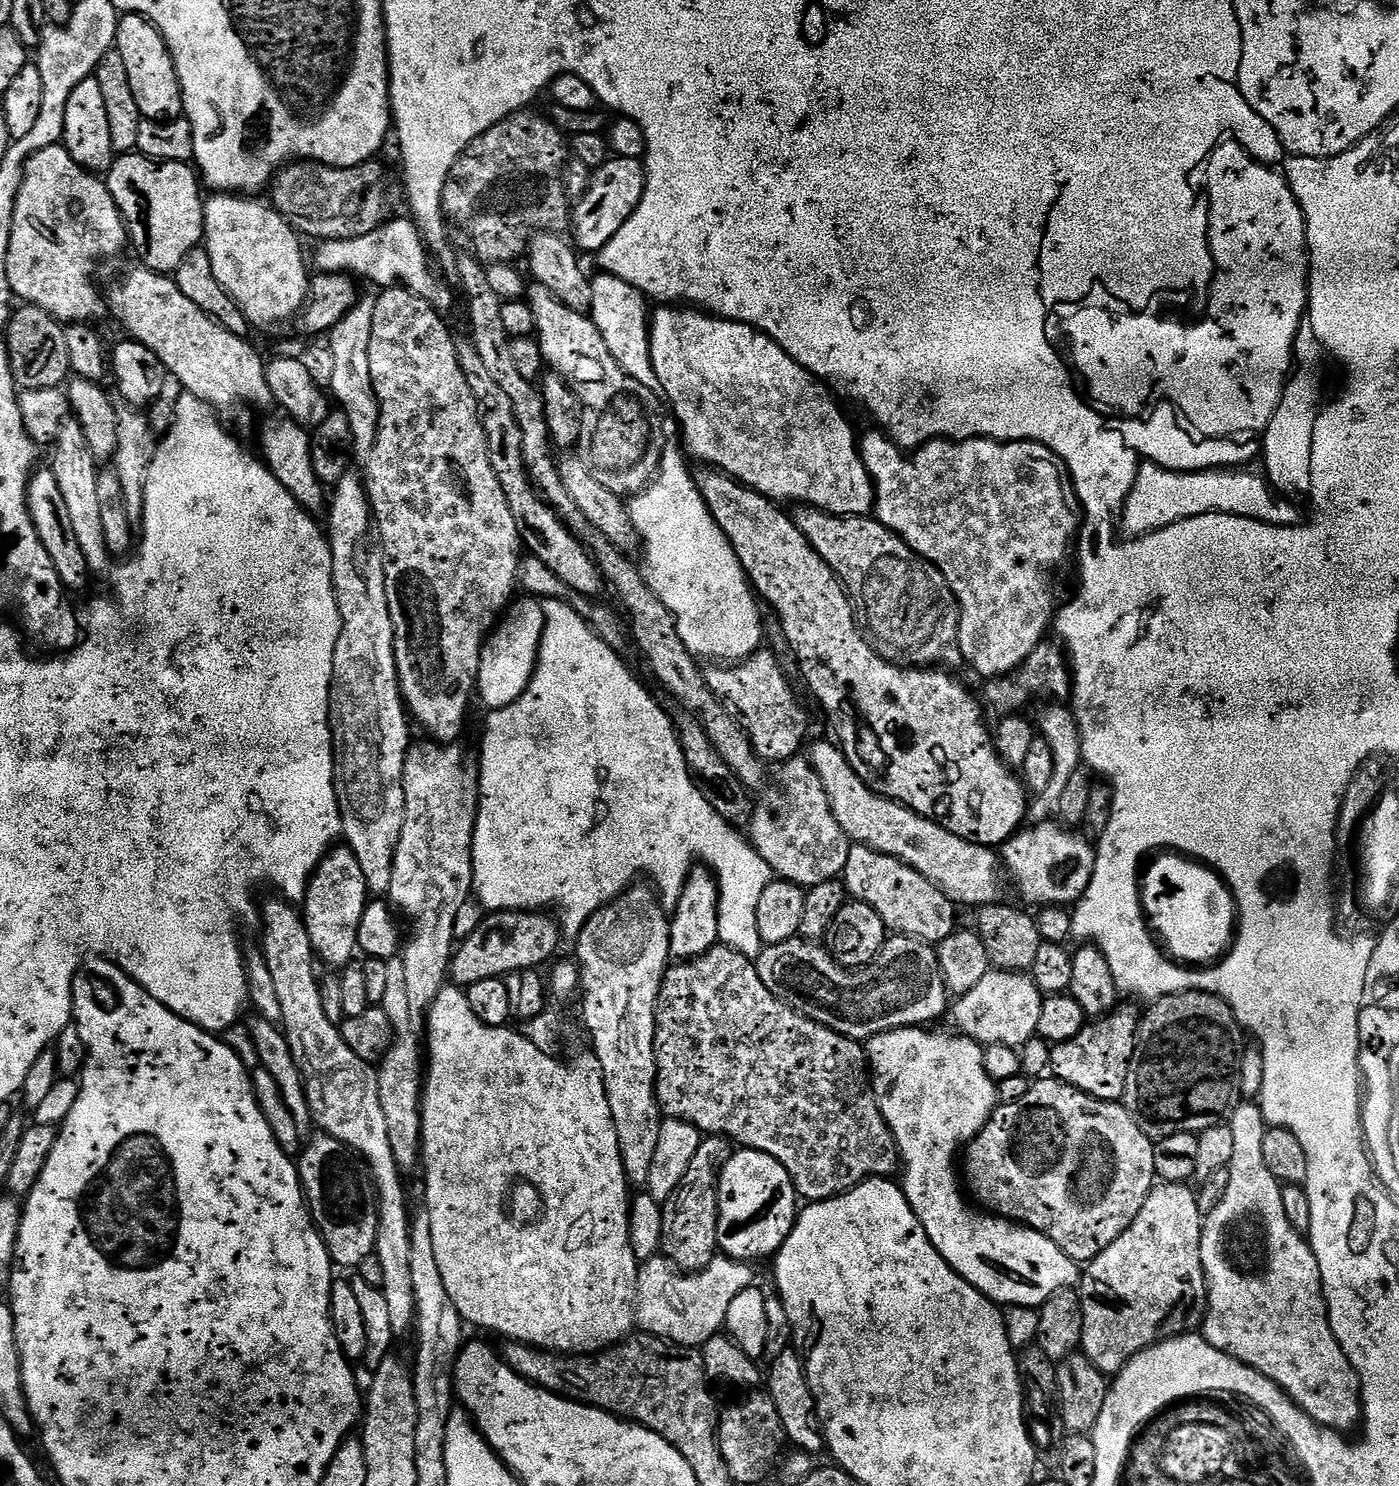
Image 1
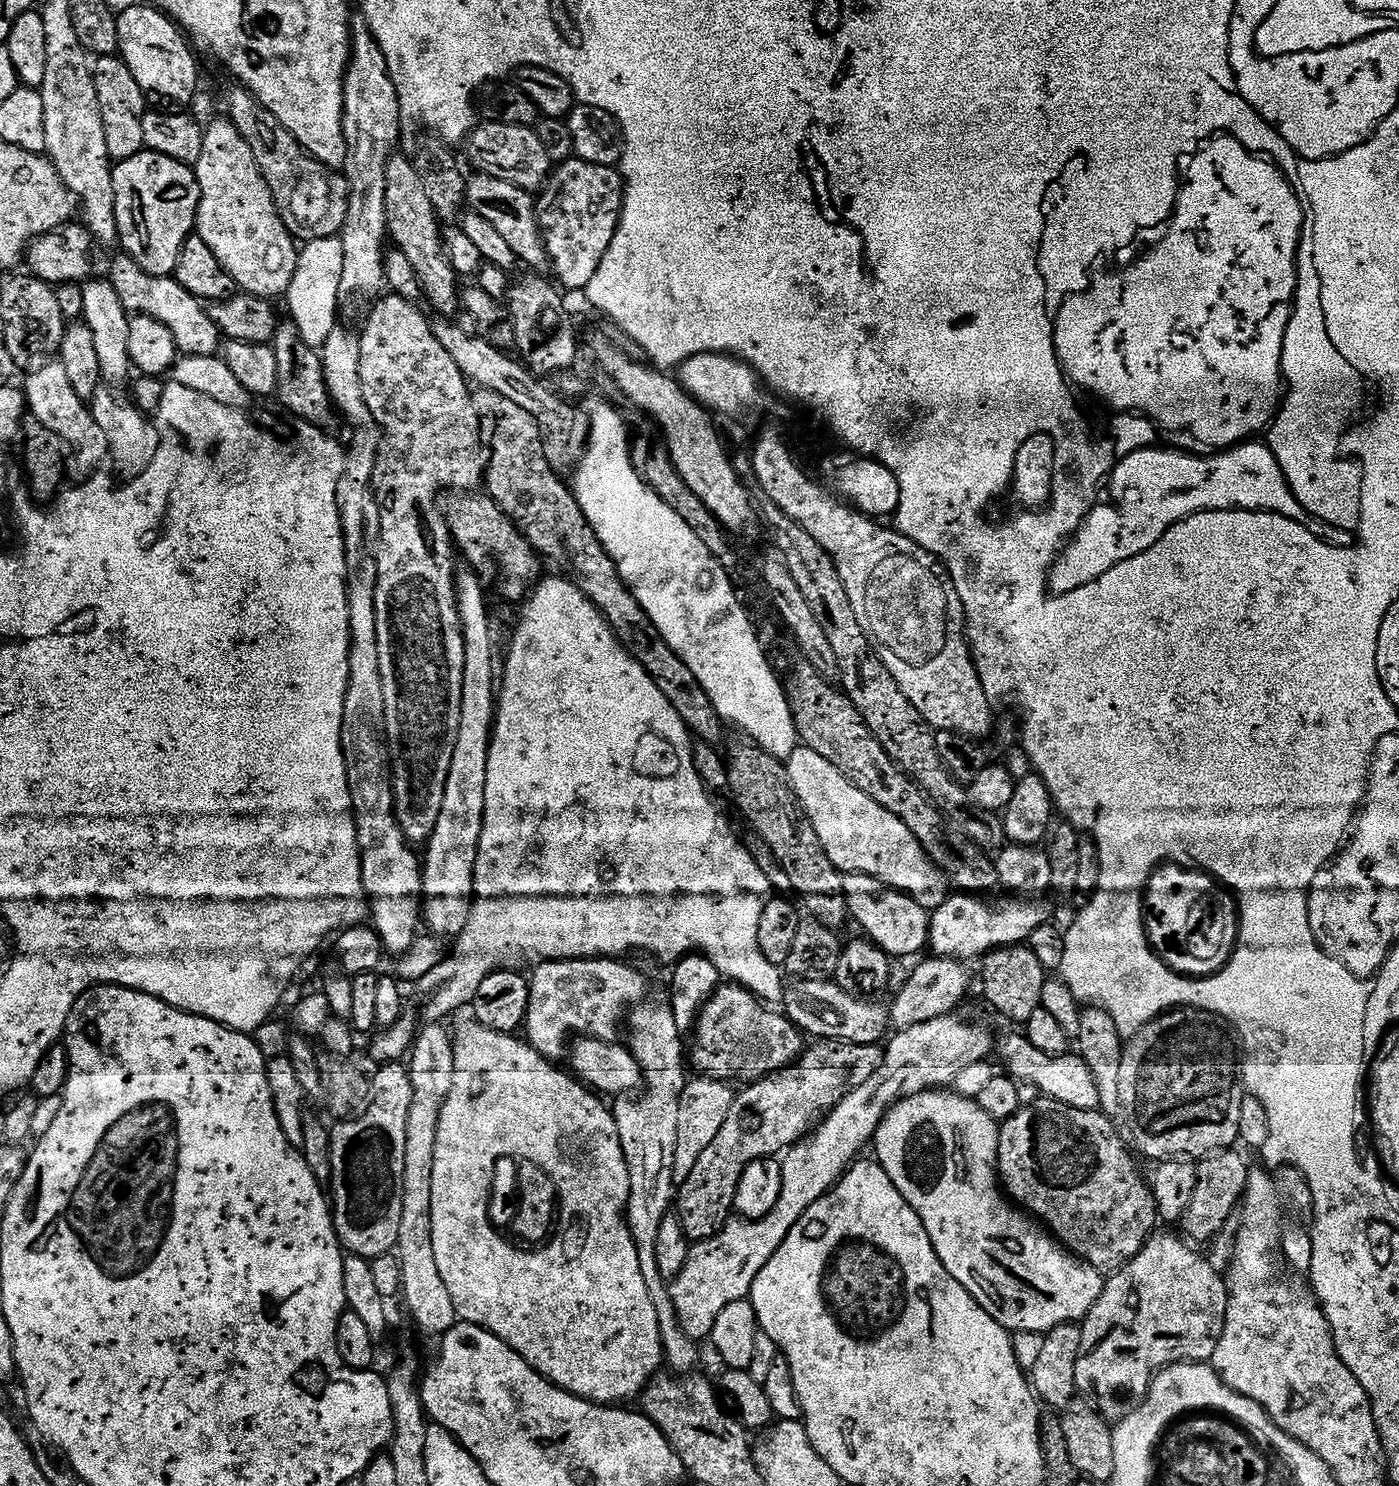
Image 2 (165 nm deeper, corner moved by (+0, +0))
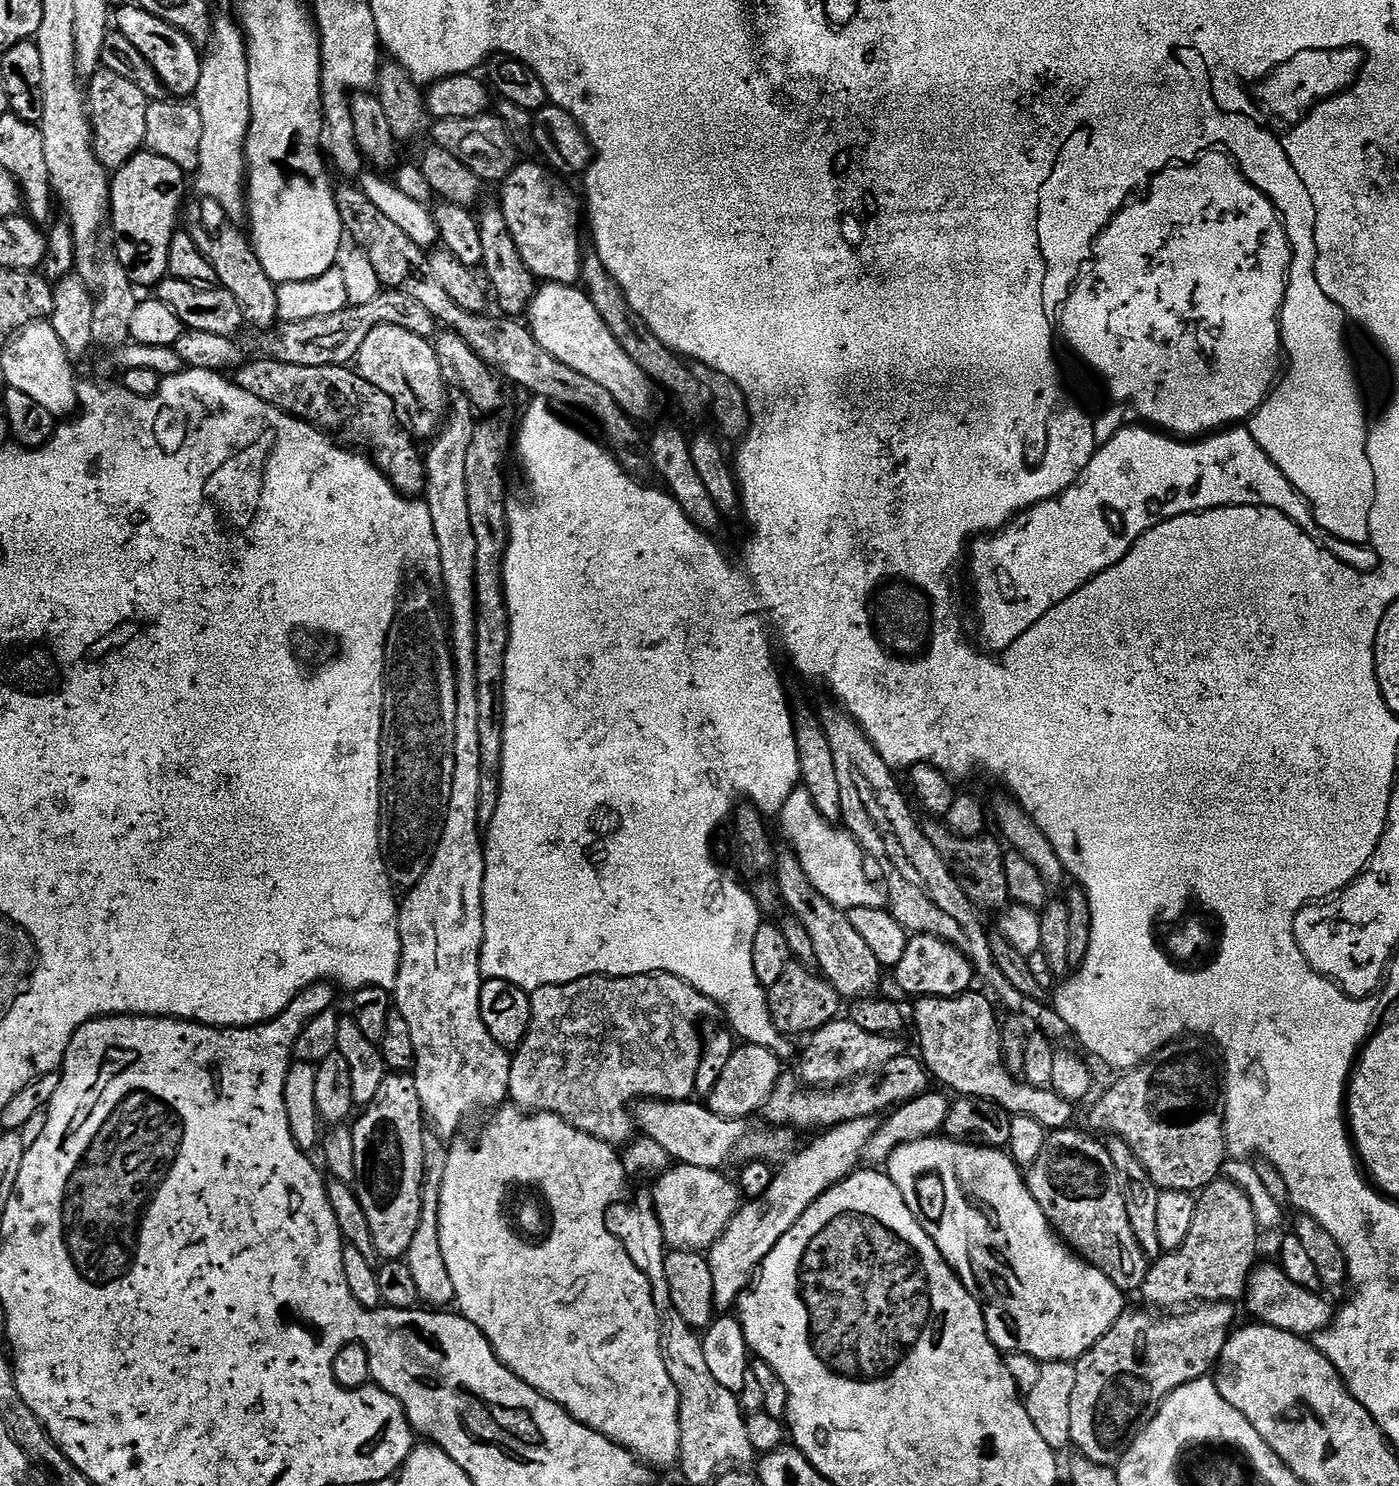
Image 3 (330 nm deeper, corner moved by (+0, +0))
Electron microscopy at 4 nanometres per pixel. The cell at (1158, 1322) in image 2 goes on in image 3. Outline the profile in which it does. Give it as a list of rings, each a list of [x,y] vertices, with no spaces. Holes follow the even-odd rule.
[[[1204,1302],[1183,1314],[1125,1310],[1112,1329],[1081,1360],[1075,1361],[1078,1382],[1070,1402],[1070,1434],[1075,1451],[1090,1462],[1119,1465],[1124,1455],[1131,1452],[1138,1434],[1142,1434],[1150,1422],[1154,1422],[1161,1402],[1174,1390],[1195,1380],[1205,1379],[1219,1365],[1222,1350],[1234,1328],[1232,1319],[1236,1312],[1232,1308],[1235,1307],[1228,1302]]]

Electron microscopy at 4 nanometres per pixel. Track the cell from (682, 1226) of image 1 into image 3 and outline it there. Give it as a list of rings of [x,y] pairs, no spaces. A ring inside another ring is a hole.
[[[911,1054],[899,1056],[878,1072],[858,1076],[841,1087],[827,1090],[809,1088],[801,1084],[795,1075],[781,1075],[776,1083],[776,1089],[763,1106],[763,1119],[773,1126],[787,1126],[793,1130],[801,1130],[800,1128],[831,1130],[847,1120],[887,1114],[908,1100],[914,1100],[929,1091],[930,1073],[915,1055],[912,1056]]]

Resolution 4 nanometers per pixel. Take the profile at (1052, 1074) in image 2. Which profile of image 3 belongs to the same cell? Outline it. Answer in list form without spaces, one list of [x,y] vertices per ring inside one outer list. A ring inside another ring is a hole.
[[[969,990],[961,996],[922,996],[915,1001],[916,1009],[910,1012],[910,1020],[916,1023],[916,1040],[920,1043],[919,1059],[933,1077],[945,1084],[945,1089],[953,1088],[960,1096],[986,1098],[1002,1106],[1012,1117],[1029,1116],[1047,1130],[1066,1128],[1073,1123],[1073,1101],[1062,1098],[1053,1088],[1035,1088],[1033,1084],[1012,1076],[1004,1065],[1001,1038],[1001,1021],[996,1021],[993,1001],[987,995],[979,996],[976,990]]]

